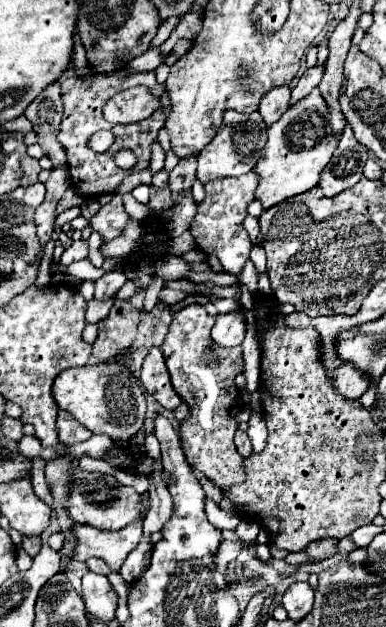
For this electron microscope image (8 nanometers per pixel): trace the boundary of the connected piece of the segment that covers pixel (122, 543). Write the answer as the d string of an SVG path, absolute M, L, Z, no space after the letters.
M138 516L138 522L132 522L130 526L118 532L106 532L106 530L96 530L84 524L76 524L74 532L78 538L78 546L74 552L74 560L86 562L90 556L98 556L114 572L118 572L128 552L134 550L136 544L140 542L138 538L142 534L140 530L142 530L142 516Z

